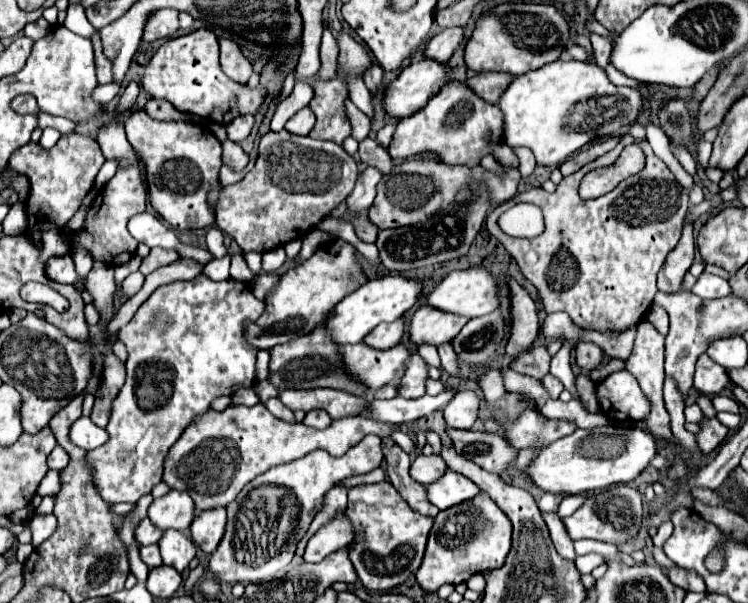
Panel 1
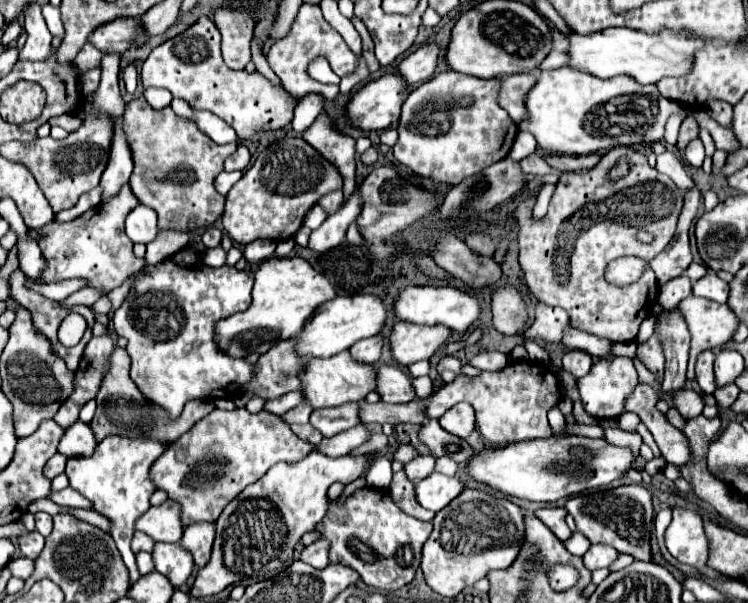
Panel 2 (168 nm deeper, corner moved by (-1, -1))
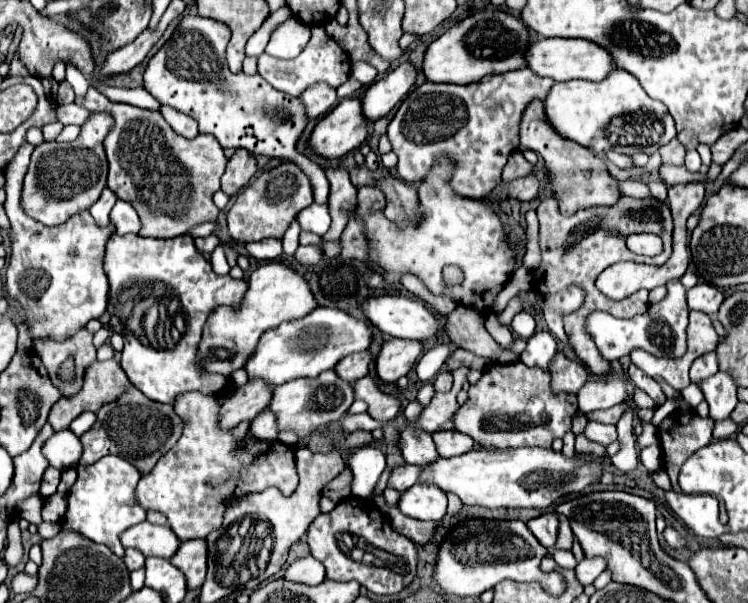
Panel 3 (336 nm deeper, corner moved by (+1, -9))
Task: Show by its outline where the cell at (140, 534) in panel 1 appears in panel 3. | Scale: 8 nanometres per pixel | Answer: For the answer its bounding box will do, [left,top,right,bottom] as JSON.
[124,549,144,571]

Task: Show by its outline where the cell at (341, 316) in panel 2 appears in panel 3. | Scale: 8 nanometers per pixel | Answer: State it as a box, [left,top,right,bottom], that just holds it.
[244,307,372,385]

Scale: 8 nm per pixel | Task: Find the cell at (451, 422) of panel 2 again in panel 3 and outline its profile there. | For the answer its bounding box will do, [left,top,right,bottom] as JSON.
[432,429,474,457]

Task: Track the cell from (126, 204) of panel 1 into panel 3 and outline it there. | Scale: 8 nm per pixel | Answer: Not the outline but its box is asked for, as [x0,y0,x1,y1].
[4,143,116,339]

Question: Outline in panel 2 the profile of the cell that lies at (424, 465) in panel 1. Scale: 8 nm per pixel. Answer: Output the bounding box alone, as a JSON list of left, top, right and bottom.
[404,455,436,483]

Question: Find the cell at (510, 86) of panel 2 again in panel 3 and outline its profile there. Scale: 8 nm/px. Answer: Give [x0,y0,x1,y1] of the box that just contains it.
[520,99,620,215]

